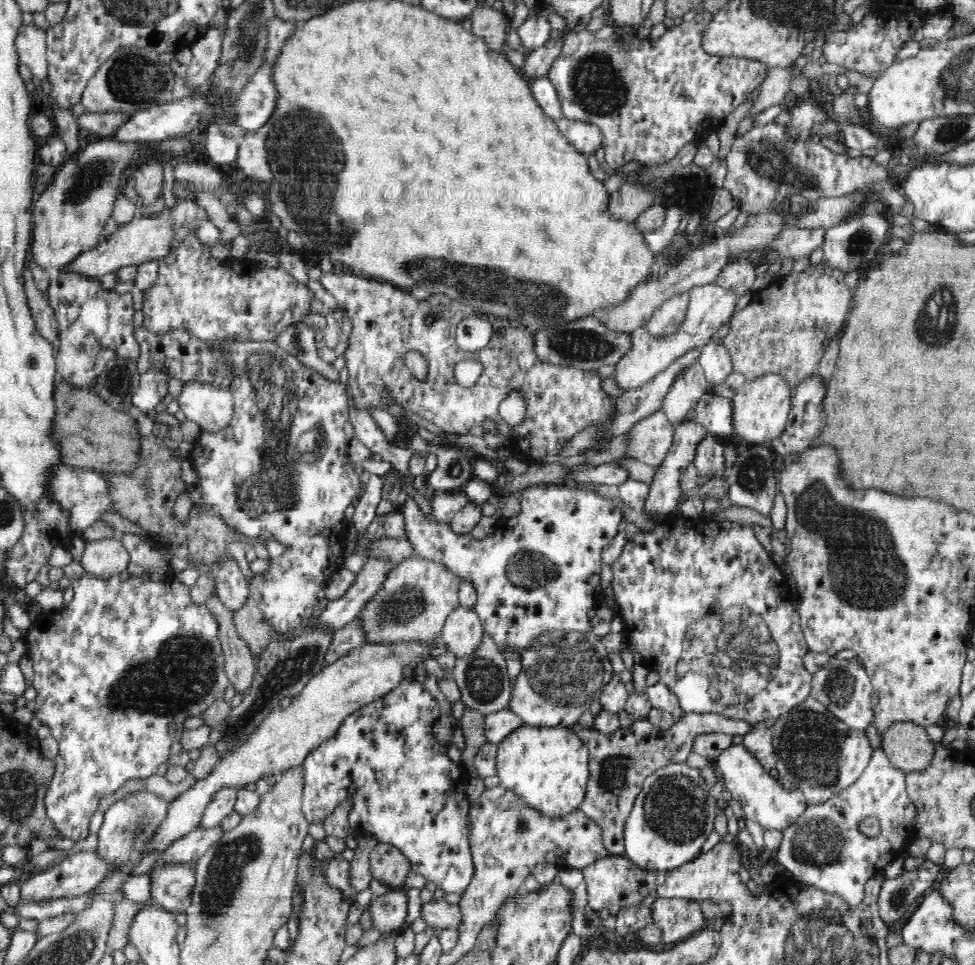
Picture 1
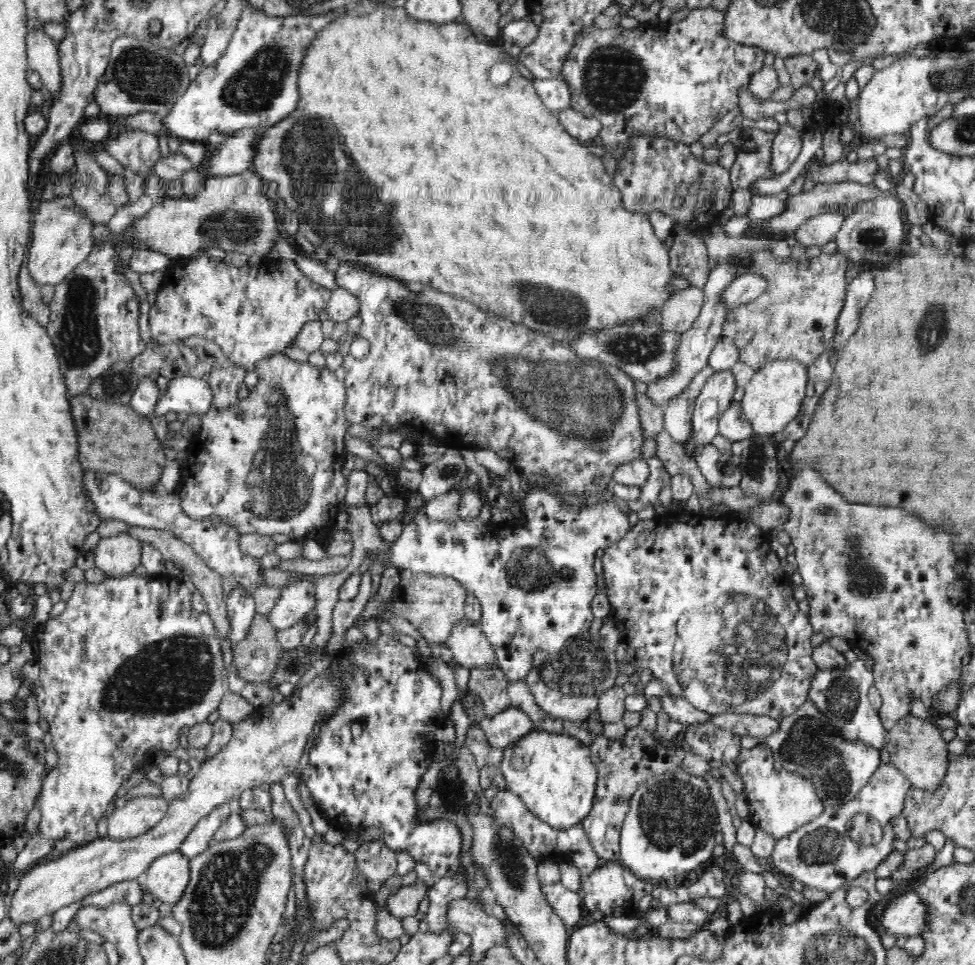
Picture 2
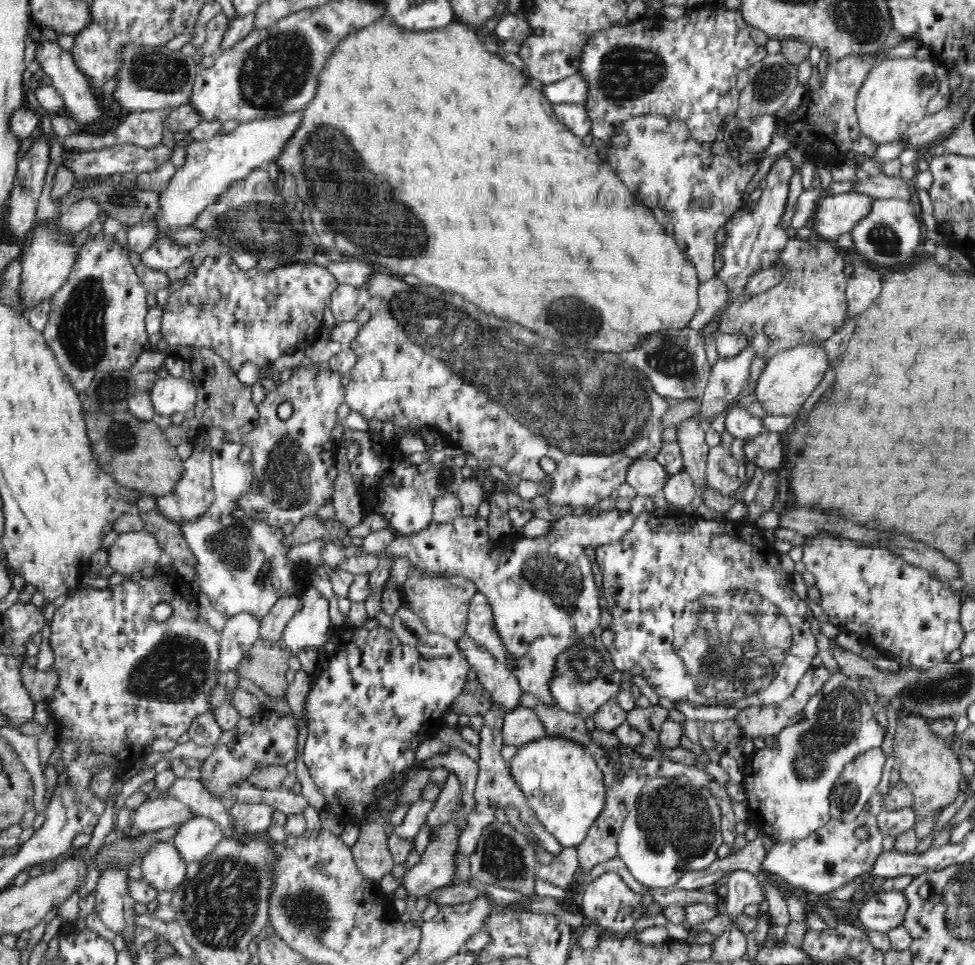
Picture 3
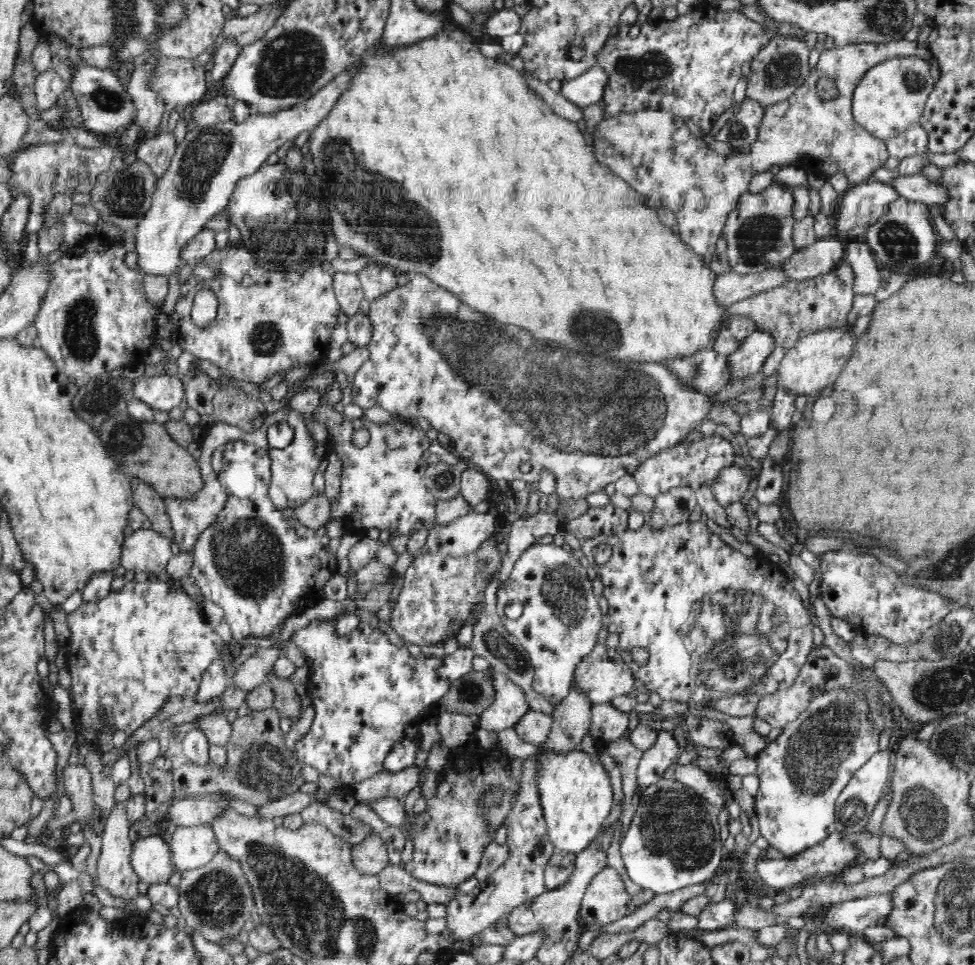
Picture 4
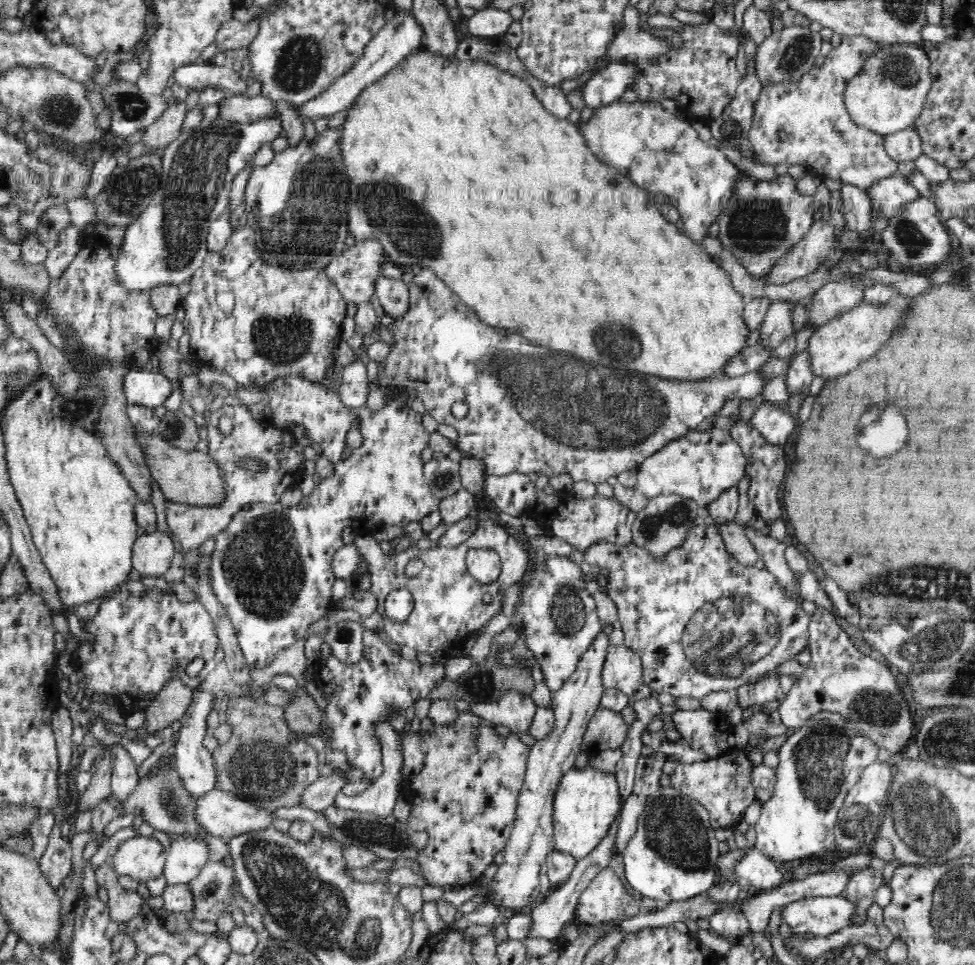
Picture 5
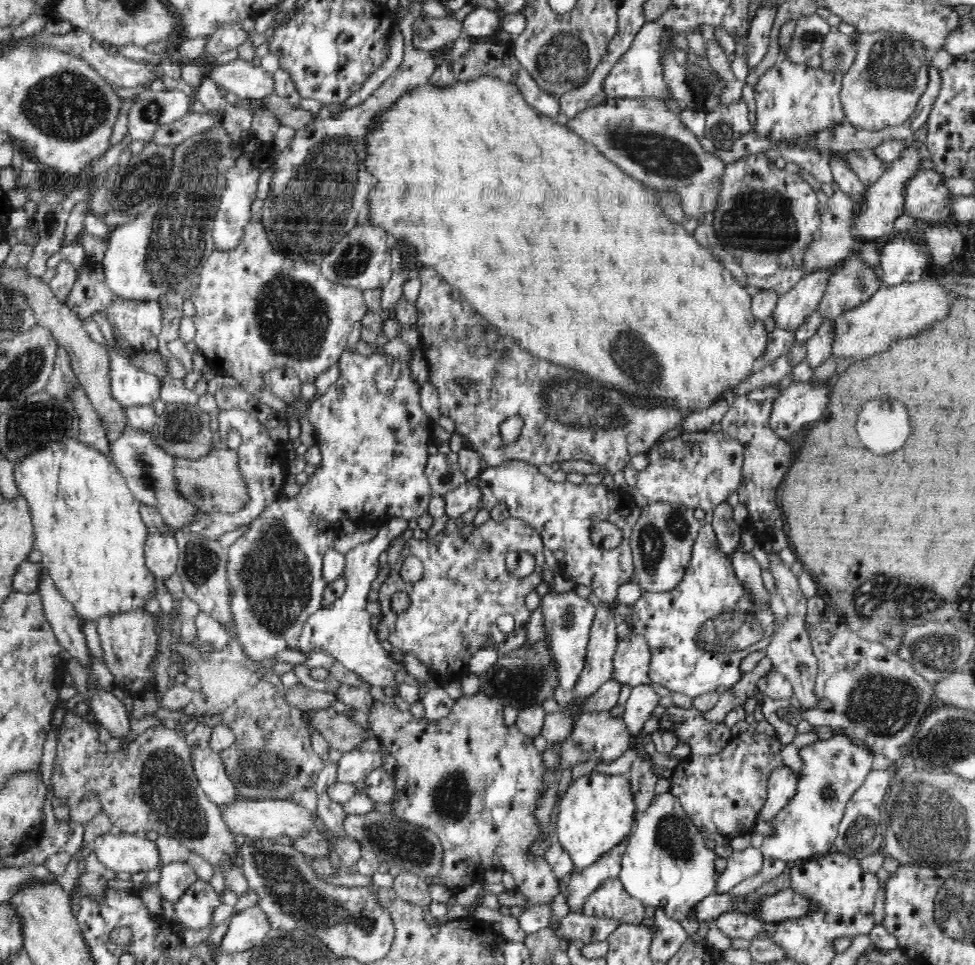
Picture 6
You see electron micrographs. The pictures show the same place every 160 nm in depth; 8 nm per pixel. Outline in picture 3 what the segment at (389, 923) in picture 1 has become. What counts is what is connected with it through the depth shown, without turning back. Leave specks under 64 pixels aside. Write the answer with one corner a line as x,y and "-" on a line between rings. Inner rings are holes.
444,822
442,826
436,826
429,834
428,846
424,848
420,862
412,868
406,869
404,875
404,887
410,898
426,896
429,890
448,886
454,882
458,872
458,854
460,854
460,826
456,822

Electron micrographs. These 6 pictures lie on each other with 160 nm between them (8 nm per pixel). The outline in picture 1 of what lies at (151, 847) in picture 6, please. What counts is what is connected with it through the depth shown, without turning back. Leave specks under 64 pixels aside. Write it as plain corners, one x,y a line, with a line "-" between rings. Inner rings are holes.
156,862
149,872
149,891
154,904
166,912
180,914
191,903
195,875
190,862

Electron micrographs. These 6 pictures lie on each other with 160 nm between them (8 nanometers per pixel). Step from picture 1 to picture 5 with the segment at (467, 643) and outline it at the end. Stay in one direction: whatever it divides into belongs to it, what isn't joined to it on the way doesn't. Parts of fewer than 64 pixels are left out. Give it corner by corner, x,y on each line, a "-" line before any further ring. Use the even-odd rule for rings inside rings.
514,690
506,692
498,703
471,702
470,711
484,719
490,719
496,725
506,726
514,735
528,733
538,706
530,695

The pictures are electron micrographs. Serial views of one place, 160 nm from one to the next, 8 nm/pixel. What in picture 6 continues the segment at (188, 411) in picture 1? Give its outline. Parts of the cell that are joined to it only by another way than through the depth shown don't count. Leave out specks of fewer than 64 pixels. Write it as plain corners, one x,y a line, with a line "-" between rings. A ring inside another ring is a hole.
96,311
91,314
91,319
96,321
108,344
109,394
113,400
124,409
152,405
159,398
160,379
133,366
129,355
120,354
106,313

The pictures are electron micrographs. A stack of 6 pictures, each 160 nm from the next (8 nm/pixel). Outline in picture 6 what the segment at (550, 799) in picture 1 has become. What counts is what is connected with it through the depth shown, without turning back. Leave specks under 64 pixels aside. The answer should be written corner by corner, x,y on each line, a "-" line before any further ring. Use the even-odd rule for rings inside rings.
593,772
576,778
561,796
555,839
570,853
576,870
586,869
632,834
637,815
638,805
628,775

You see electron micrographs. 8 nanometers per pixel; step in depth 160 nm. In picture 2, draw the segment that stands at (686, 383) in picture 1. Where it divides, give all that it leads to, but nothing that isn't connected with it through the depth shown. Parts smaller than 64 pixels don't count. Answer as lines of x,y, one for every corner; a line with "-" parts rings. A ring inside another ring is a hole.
709,364
703,366
700,372
691,378
690,384
680,394
672,397
665,406
664,426
666,432
682,448
688,446
688,442
694,434
691,422
696,397
706,379
713,372
714,369

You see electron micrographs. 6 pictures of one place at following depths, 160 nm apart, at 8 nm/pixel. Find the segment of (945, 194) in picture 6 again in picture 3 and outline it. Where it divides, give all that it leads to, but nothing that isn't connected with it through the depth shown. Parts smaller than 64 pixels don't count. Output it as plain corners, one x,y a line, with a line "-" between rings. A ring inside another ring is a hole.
864,191
826,195
819,200
812,216
813,232
818,232
822,240
837,241
841,234
851,233
870,214
875,199

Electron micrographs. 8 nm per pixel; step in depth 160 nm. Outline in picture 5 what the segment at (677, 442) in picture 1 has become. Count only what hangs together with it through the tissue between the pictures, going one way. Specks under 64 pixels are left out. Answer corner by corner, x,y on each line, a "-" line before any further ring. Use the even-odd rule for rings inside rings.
776,301
767,310
764,322
760,326
760,341
764,345
776,348
794,332
795,301

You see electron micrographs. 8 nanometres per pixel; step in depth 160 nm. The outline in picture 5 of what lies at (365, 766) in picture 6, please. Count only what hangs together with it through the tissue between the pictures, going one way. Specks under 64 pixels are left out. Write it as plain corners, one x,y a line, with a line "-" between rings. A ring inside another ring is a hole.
348,761
338,770
330,772
328,776
319,777
316,782
306,788
299,805
318,812
324,812
330,806
335,806
335,798
341,792
341,788
348,782
348,774
356,769
357,767
353,762

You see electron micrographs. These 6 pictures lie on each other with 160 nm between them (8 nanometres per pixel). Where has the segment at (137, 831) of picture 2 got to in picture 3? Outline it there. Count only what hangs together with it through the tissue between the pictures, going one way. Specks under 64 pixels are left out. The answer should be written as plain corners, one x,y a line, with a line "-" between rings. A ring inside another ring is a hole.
174,798
145,799
134,809
130,822
141,833
156,832
164,828
174,828
190,822
198,814
190,805

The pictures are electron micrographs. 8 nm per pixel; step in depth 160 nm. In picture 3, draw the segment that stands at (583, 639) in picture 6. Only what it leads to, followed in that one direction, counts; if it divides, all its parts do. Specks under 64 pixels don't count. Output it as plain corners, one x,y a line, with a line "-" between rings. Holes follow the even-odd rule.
616,507
611,512
602,511
598,516
566,515
564,518
552,523
552,530
544,536
536,538
516,537
512,548
506,550
493,549
494,543
488,534
488,524
480,516
460,516
454,521
436,523
427,530
414,537
396,536
393,544
380,555
393,556
398,560
400,556
408,556
413,566
421,566
423,570
434,572
452,572
454,576
462,576
476,583
477,591
488,597
492,611
494,611
495,624
506,643
508,651
520,661
520,666
514,668
512,673
518,677
522,690
526,694
535,696
546,706
556,706
556,697
552,693
552,680
558,672
558,658
576,646
582,638
592,634
600,625
600,600
596,593
592,566
585,554
586,547
596,547
616,543
627,534
634,524
635,516
630,512
620,512

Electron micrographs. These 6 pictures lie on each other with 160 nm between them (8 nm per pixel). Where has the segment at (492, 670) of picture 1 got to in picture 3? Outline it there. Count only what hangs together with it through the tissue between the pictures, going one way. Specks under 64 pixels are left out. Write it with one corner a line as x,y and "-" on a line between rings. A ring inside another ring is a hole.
495,703
492,706
492,710
483,716
482,730
478,732
480,737
478,746
480,761
475,793
473,794
473,807
467,810
465,815
466,829
460,834
460,854
458,854
458,862
456,862
458,863
458,872
456,872
454,882
448,885
455,885
456,883
466,884
466,880
472,878
469,867
470,855
481,848
481,839
484,834
487,834
487,829
499,827
496,816
494,816
496,810
504,810
508,806
514,806
518,810
520,818
536,831
536,835
542,840
542,845
550,854
557,855
563,849
554,837
545,832
544,825
536,819
525,794
518,788
516,781
512,778
510,766
504,762
504,758
500,755
500,749
504,743
504,737
502,736
504,716
505,712
501,712
495,706

